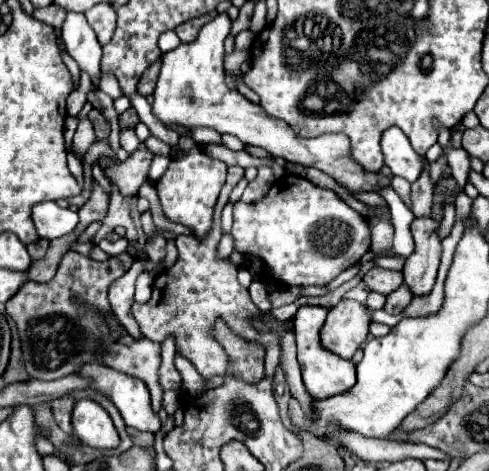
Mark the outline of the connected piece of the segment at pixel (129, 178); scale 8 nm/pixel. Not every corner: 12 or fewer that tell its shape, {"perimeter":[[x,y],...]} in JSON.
{"perimeter":[[144,146],[126,162],[106,164],[104,174],[122,196],[148,180],[154,154]]}

